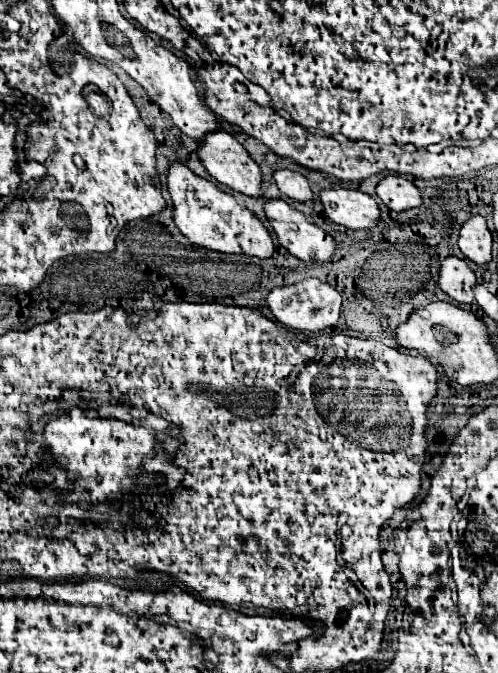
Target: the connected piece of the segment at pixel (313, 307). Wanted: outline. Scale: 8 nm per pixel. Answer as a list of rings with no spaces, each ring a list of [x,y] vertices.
[[[308,277],[298,283],[292,283],[292,285],[274,287],[270,291],[266,303],[268,303],[274,319],[286,327],[292,327],[298,331],[324,331],[338,323],[342,299],[340,299],[340,293],[332,285],[326,285],[324,281],[320,281],[316,277]]]

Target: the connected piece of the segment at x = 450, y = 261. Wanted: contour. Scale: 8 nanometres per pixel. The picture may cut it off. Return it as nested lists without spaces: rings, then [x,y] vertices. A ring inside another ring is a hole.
[[[448,255],[446,259],[440,261],[440,277],[438,277],[438,287],[448,293],[452,299],[460,303],[472,303],[474,293],[472,287],[476,285],[474,271],[468,267],[468,263],[460,257]]]

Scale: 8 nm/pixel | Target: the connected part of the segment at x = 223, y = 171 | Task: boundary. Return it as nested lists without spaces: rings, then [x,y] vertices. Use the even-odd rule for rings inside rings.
[[[216,131],[216,133],[208,133],[208,137],[204,137],[204,141],[198,141],[198,151],[196,151],[198,159],[202,161],[202,165],[206,167],[206,171],[212,175],[214,181],[230,187],[232,191],[240,191],[252,197],[260,197],[262,189],[260,189],[260,167],[254,163],[254,159],[248,155],[248,151],[226,131]]]

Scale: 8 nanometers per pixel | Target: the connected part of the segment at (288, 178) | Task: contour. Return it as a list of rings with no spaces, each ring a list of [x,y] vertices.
[[[276,169],[274,181],[280,187],[280,191],[290,199],[296,199],[296,201],[310,201],[312,199],[312,191],[308,187],[308,181],[296,171]]]

